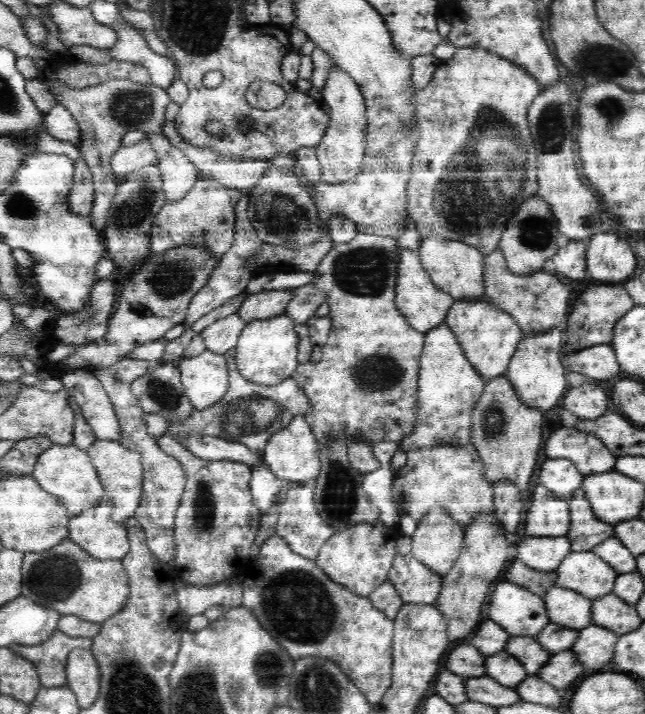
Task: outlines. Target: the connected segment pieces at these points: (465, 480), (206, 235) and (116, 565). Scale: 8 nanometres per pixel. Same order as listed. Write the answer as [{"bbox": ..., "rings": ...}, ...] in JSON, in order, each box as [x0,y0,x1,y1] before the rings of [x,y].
[{"bbox":[391,445,504,532],"rings":[[[443,445],[407,452],[407,462],[395,473],[391,493],[399,512],[420,522],[434,508],[446,510],[453,521],[462,529],[470,528],[477,517],[486,516],[504,532],[495,514],[493,490],[484,478],[484,465],[476,448],[467,446]]]},{"bbox":[148,177,235,258],"rings":[[[209,177],[196,181],[196,186],[181,199],[162,206],[153,218],[148,237],[154,251],[167,251],[188,242],[206,243],[221,258],[232,246],[235,234],[235,207],[231,203],[229,189]]]},{"bbox":[21,538,130,623],"rings":[[[69,538],[51,549],[24,553],[21,573],[21,596],[61,615],[74,614],[90,622],[102,623],[114,617],[127,605],[130,596],[128,575],[122,561],[98,560]]]}]

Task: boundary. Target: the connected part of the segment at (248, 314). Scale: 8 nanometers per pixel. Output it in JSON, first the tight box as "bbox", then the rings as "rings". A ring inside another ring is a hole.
{"bbox":[238,288,291,325],"rings":[[[287,288],[284,290],[268,290],[264,292],[260,292],[258,294],[254,293],[248,295],[247,299],[241,304],[241,307],[238,309],[239,315],[242,317],[242,320],[246,325],[255,324],[257,321],[262,320],[270,320],[272,317],[279,317],[282,314],[285,314],[285,307],[289,303],[289,293],[286,290],[291,290],[291,288]]]}

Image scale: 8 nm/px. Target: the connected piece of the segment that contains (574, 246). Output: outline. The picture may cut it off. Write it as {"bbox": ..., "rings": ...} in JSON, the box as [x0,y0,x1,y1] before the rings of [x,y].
{"bbox":[551,241,586,280],"rings":[[[568,241],[566,246],[560,247],[551,258],[554,268],[559,274],[564,274],[574,280],[586,278],[586,244],[582,241]]]}

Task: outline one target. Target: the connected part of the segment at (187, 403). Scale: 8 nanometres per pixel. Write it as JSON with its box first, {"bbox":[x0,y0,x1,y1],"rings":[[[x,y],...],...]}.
{"bbox":[130,361,195,424],"rings":[[[160,361],[153,371],[148,371],[143,377],[136,379],[136,382],[130,383],[130,389],[132,389],[132,395],[140,400],[140,407],[146,415],[160,414],[160,417],[166,419],[169,424],[184,421],[195,410],[192,402],[186,397],[176,362]]]}

